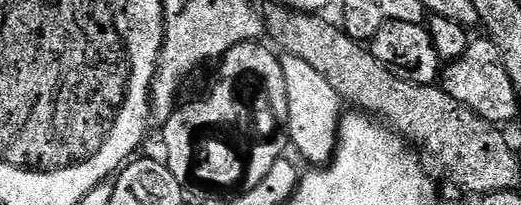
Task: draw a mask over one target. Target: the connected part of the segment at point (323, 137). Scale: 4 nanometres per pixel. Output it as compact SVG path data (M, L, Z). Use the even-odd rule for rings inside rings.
M283 53L280 57L286 94L288 94L288 136L289 143L300 152L301 156L312 162L314 166L327 165L335 155L339 143L339 125L343 113L344 102L326 78L314 66L307 64L302 58Z

